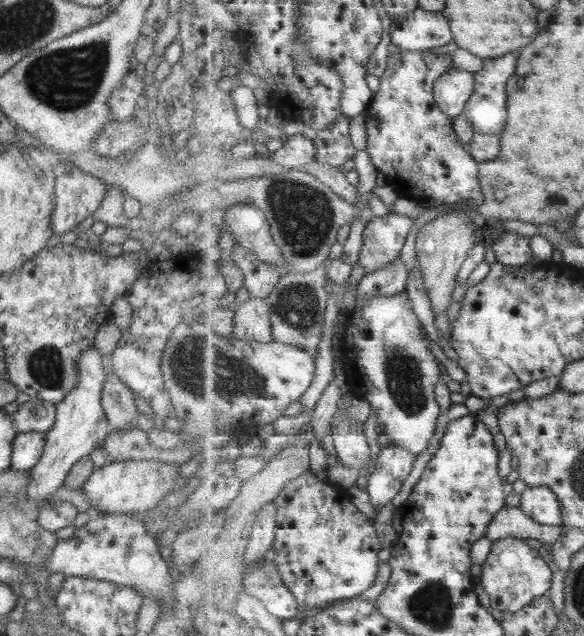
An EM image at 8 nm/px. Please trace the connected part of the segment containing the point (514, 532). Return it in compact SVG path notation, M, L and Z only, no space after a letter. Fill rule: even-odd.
M505 506L503 510L499 511L488 526L487 538L491 541L505 540L506 538L513 537L518 539L534 538L535 540L546 542L547 544L554 545L555 541L562 535L563 526L547 526L539 524L533 520L528 514L523 512L519 507Z

